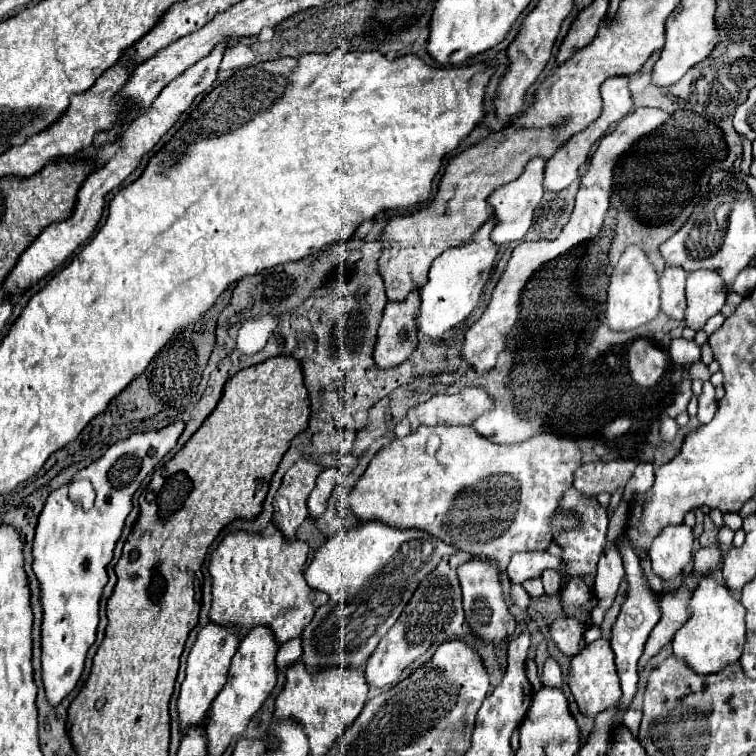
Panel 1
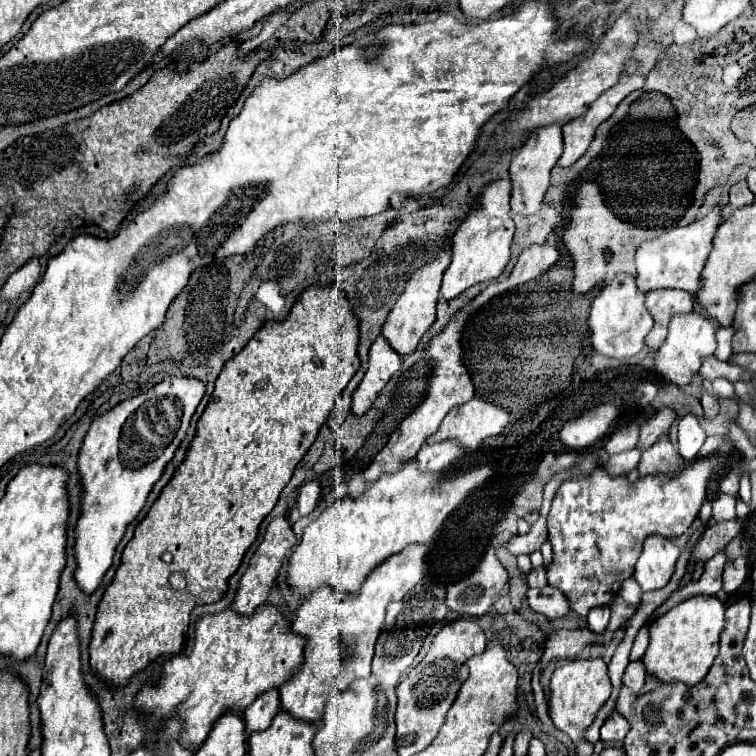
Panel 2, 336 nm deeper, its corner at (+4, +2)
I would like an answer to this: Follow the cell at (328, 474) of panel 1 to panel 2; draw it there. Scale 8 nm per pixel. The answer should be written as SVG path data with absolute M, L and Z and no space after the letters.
M310 481L310 483L304 483L298 491L298 501L296 501L296 507L298 507L298 513L304 517L308 515L314 507L316 507L316 501L320 497L320 483L318 481Z

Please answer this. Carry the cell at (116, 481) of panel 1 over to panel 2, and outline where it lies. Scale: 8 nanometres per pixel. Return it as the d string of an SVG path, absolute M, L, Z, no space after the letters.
M166 377L148 391L118 403L90 425L78 457L84 497L76 527L74 551L78 567L74 579L82 591L92 593L110 569L116 545L144 507L152 487L186 437L204 393L206 385L196 377Z

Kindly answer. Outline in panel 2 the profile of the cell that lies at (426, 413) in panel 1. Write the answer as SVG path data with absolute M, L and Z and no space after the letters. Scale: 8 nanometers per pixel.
M472 399L460 407L454 407L442 421L440 429L428 437L428 445L438 441L456 439L464 449L476 449L484 439L500 435L504 427L510 423L510 417L504 409Z

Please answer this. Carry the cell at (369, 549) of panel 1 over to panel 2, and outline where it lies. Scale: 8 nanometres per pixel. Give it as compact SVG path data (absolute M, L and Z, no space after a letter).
M408 545L404 551L388 557L368 575L360 595L340 593L324 587L302 601L296 611L292 631L306 637L304 665L280 689L282 711L298 721L316 723L322 719L324 705L332 695L346 691L352 681L370 673L374 645L386 619L386 607L392 601L400 601L426 575L426 555L426 545Z

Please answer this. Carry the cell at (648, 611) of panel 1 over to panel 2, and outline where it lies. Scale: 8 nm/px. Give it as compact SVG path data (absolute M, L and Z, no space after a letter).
M738 519L732 521L722 521L722 523L712 523L702 539L698 541L698 545L694 547L694 555L692 561L708 561L710 557L714 557L718 551L724 549L726 543L730 543L734 537L738 537L740 533L740 523Z

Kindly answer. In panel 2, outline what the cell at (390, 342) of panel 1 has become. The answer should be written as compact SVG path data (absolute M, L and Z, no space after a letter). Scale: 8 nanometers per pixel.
M378 337L372 347L370 347L370 359L368 359L370 367L362 379L362 383L358 385L358 389L354 391L354 401L352 401L352 413L356 417L362 417L370 405L374 403L374 399L378 397L378 393L384 389L384 385L388 383L388 379L400 369L402 365L402 355L398 355L384 337Z

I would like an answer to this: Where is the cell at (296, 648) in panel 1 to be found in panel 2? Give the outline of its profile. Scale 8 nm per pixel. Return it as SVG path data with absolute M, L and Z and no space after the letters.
M266 691L262 693L246 711L244 711L244 725L246 725L246 733L252 731L264 731L274 715L278 713L280 705L278 705L278 691Z

